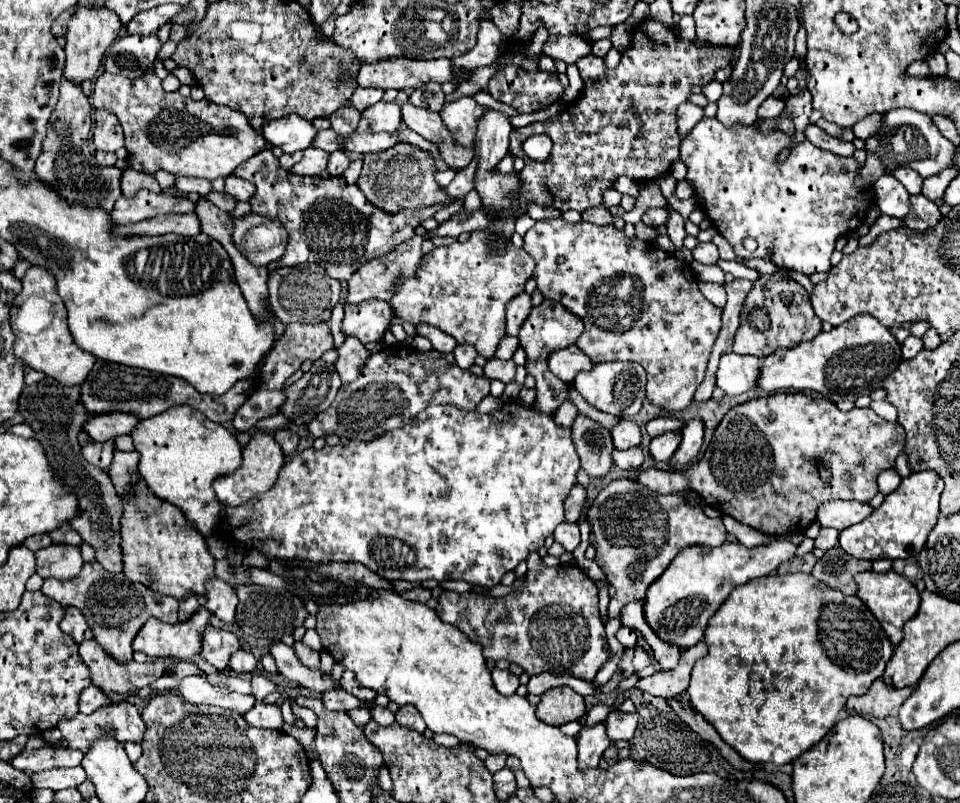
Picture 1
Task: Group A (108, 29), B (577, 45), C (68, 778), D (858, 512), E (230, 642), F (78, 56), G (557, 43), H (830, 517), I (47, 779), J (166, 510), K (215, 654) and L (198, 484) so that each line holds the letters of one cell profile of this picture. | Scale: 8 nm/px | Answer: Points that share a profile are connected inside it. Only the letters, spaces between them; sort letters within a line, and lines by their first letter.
A F
B G
C I
D H
E K
J
L

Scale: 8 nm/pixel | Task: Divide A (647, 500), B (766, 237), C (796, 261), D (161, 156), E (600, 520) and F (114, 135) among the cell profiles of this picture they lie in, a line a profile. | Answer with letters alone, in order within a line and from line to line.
A E
B C
D
F

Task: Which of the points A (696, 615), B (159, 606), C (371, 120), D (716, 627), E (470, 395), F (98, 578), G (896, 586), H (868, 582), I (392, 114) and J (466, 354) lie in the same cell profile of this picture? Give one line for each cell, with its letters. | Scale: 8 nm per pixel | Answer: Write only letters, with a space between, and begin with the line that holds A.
A
B F
C I
D
E
G H
J

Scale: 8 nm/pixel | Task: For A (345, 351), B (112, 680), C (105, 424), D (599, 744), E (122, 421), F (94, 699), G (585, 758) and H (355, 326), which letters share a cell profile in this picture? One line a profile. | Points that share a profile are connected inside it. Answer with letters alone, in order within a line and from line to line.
A
B
C E
D G
F
H

